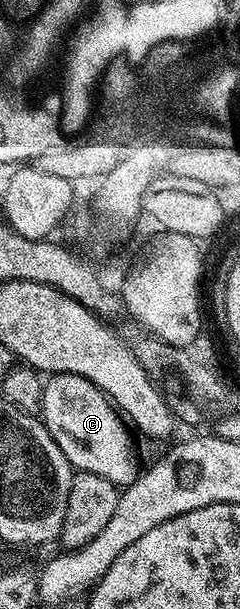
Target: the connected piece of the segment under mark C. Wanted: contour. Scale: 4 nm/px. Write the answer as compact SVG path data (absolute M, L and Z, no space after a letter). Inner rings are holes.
M60 372L51 375L42 386L42 407L40 419L43 426L52 434L56 446L68 458L70 467L79 472L91 472L100 474L100 478L108 478L108 482L125 486L138 477L140 465L134 457L134 440L127 421L123 419L117 408L110 402L110 398L100 391L92 382L88 382L83 376Z

